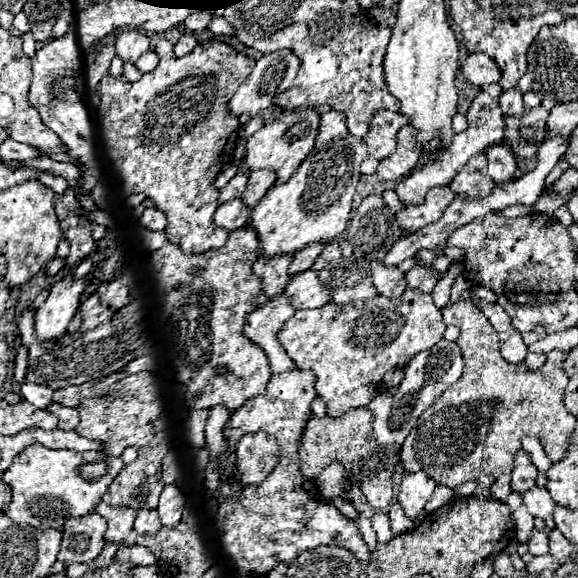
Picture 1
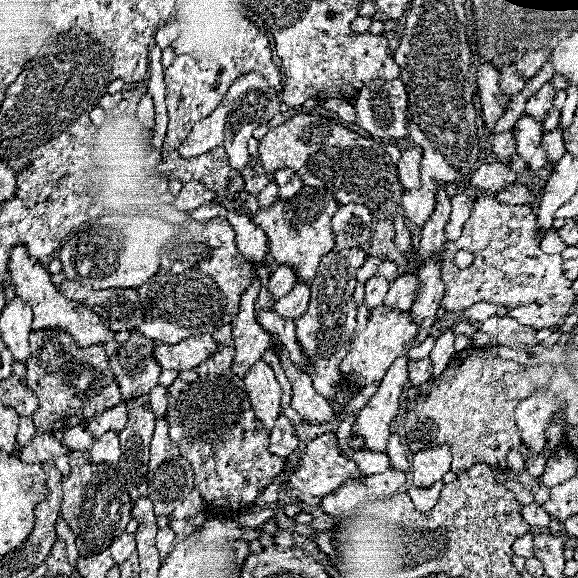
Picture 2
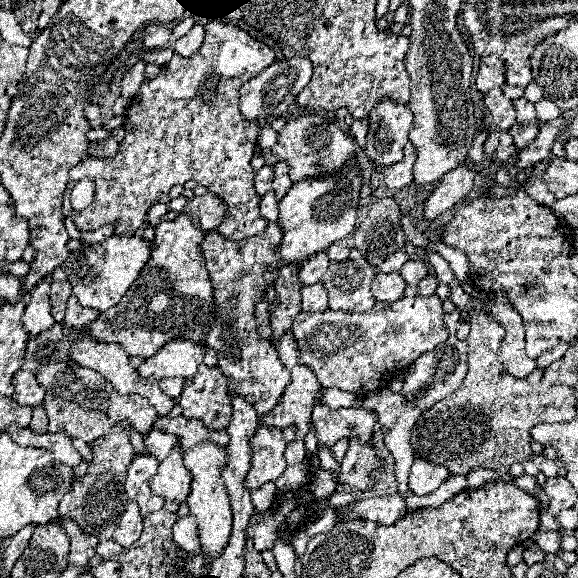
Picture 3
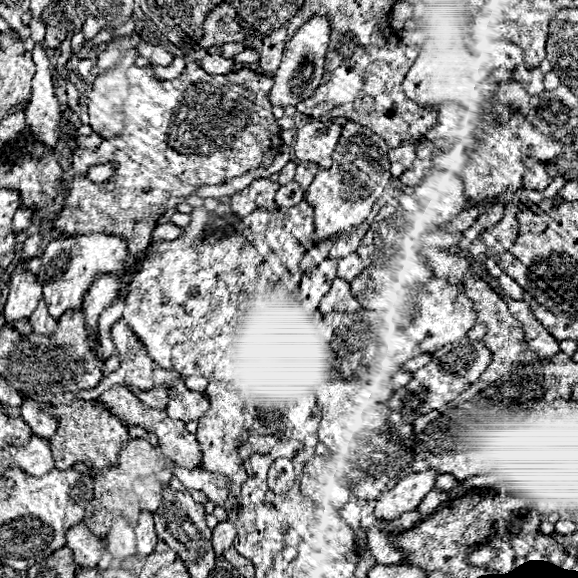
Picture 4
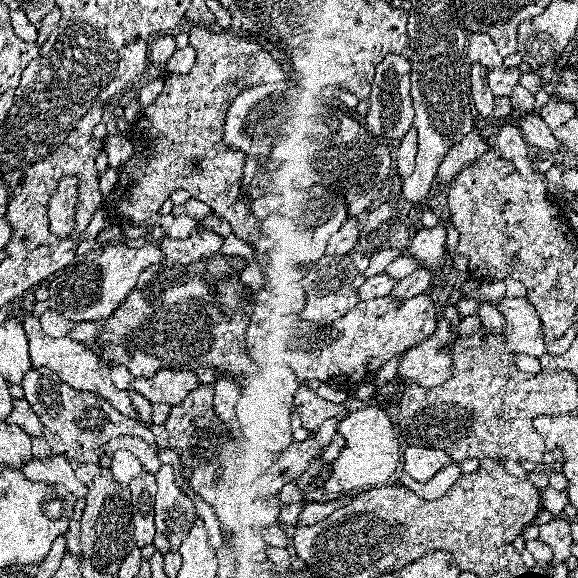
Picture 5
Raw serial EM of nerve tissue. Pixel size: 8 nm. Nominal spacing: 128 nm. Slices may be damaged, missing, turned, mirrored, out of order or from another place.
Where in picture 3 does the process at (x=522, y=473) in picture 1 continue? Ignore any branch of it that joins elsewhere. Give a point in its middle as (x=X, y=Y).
(x=549, y=468)

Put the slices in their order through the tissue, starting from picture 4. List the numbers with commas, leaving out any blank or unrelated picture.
4, 1, 3, 5, 2

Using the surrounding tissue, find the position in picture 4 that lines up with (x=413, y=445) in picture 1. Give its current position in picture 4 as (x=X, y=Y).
(x=411, y=437)

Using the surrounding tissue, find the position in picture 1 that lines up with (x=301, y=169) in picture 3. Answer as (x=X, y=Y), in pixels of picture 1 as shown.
(x=273, y=178)

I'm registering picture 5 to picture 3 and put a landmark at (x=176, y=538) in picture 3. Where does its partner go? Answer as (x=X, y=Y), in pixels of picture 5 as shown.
(x=173, y=566)

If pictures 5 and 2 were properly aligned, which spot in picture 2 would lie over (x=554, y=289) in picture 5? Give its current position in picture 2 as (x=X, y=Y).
(x=543, y=307)

